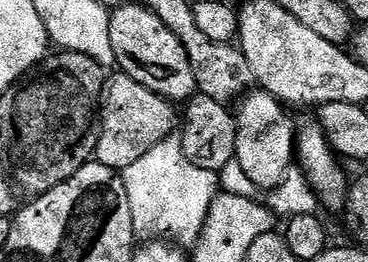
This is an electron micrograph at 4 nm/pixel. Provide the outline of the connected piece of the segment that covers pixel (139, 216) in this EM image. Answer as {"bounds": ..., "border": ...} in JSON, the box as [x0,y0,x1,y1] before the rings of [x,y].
{"bounds":[121,135,221,246],"border":[[[182,135],[166,136],[149,154],[141,154],[133,166],[122,169],[121,175],[125,194],[129,194],[129,210],[133,210],[136,237],[166,238],[179,246],[198,242],[213,200],[221,192],[219,174],[201,170],[185,158]]]}

